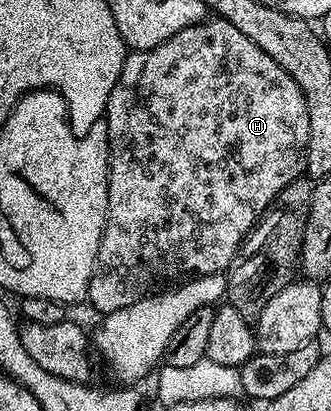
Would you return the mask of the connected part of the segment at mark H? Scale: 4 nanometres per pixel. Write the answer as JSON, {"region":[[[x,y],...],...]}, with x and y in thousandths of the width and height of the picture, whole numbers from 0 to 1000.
{"region":[[[622,41],[619,51],[601,58],[529,78],[517,97],[468,117],[399,124],[381,139],[360,175],[360,195],[323,243],[311,292],[329,324],[323,526],[263,718],[263,735],[272,735],[305,769],[360,759],[360,749],[384,749],[423,725],[465,713],[489,693],[486,676],[547,681],[562,672],[689,659],[716,606],[755,560],[789,538],[801,513],[843,477],[843,467],[867,457],[879,438],[912,431],[921,414],[921,363],[934,358],[934,294],[927,253],[915,243],[915,224],[903,224],[903,204],[891,204],[891,195],[879,195],[879,185],[867,185],[867,175],[855,175],[855,165],[843,165],[843,156],[831,156],[831,146],[819,146],[819,136],[807,136],[807,127],[795,127],[782,107],[758,107],[758,97],[746,97],[746,88],[734,88],[734,78],[722,78],[722,68],[710,68],[710,58],[680,44]]]}

